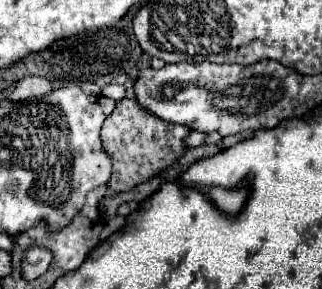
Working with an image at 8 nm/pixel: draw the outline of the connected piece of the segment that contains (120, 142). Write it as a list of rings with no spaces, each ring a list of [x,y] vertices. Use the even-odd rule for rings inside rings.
[[[122,99],[116,103],[116,109],[106,117],[100,139],[104,151],[112,159],[112,177],[108,187],[116,193],[130,191],[134,185],[144,183],[170,167],[172,163],[180,161],[188,151],[184,139],[190,135],[190,127],[180,123],[168,123],[154,113],[146,111],[136,99]]]

